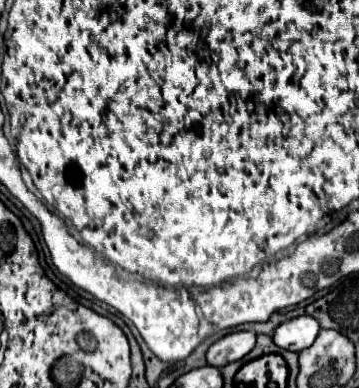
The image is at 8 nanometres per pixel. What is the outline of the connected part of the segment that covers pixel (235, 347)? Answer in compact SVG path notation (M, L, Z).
M231 332L227 336L223 336L221 340L213 342L207 348L207 362L235 362L241 360L245 354L251 352L251 348L255 346L255 332Z

